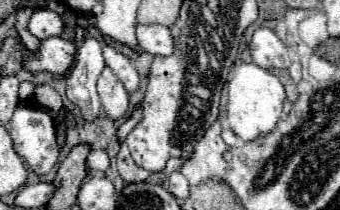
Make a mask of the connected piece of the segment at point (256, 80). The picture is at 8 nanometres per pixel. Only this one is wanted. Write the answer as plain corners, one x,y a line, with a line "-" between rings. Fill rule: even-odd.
257,64
235,66
235,70
229,76
229,104
227,104
229,128
245,142
271,132
277,120
281,118
283,100
285,100
285,90
275,74

